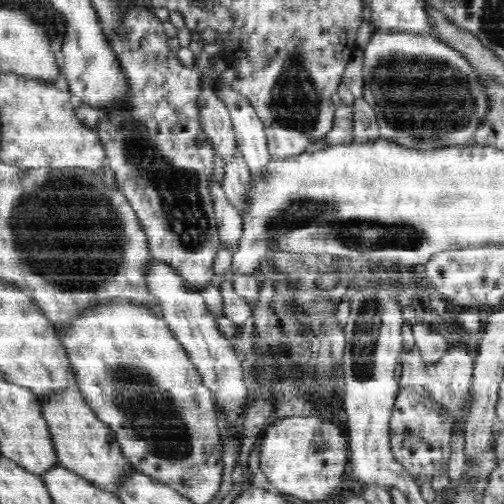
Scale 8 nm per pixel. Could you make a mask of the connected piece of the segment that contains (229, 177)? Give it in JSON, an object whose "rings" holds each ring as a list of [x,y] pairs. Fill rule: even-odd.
{"rings":[[[236,146],[236,154],[230,158],[228,164],[224,164],[221,187],[230,204],[233,204],[234,208],[238,209],[240,216],[243,214],[243,200],[245,199],[250,180],[251,172]]]}

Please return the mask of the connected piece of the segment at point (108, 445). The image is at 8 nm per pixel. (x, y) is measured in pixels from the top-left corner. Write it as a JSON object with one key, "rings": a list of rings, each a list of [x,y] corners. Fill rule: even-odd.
{"rings":[[[80,389],[62,390],[50,396],[50,402],[42,406],[60,466],[88,480],[103,491],[120,494],[120,486],[124,484],[124,480],[137,470],[133,468],[129,457],[121,451],[121,445],[118,444],[113,429],[104,424],[90,409]]]}

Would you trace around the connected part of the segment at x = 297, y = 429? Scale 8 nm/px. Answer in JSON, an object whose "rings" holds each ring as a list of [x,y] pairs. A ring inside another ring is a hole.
{"rings":[[[294,416],[270,422],[264,432],[259,457],[262,472],[274,490],[298,496],[306,502],[324,500],[344,480],[348,440],[334,423],[324,422],[319,417]]]}

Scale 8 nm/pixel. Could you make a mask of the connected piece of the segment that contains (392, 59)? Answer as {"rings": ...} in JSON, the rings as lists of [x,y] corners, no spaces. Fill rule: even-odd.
{"rings":[[[375,30],[363,48],[363,99],[374,109],[382,139],[416,151],[444,146],[474,146],[474,132],[490,109],[490,95],[469,60],[445,41],[430,34]]]}

